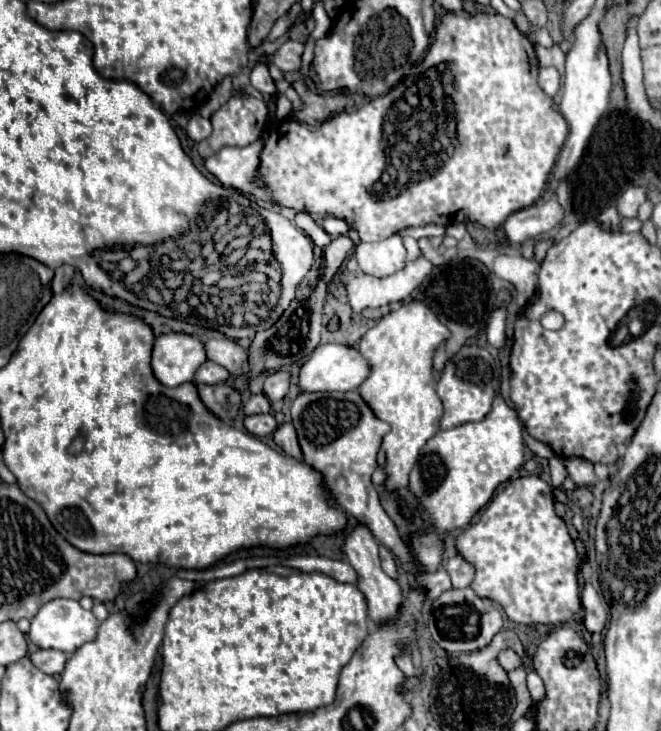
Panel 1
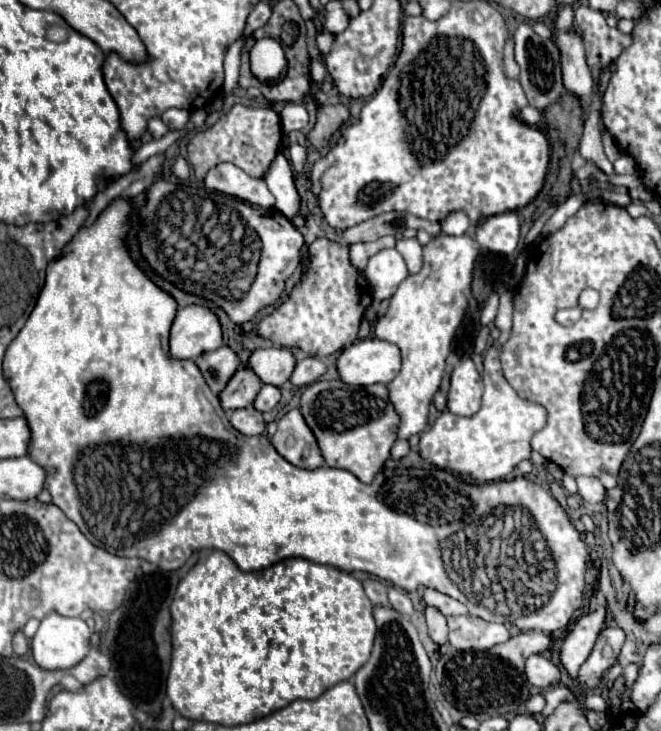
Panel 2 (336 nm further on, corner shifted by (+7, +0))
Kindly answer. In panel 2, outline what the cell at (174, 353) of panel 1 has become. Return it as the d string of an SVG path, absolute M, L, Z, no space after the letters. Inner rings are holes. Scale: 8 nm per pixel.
M191 304L177 312L169 338L175 358L197 358L203 352L217 350L221 344L221 324L211 308Z

